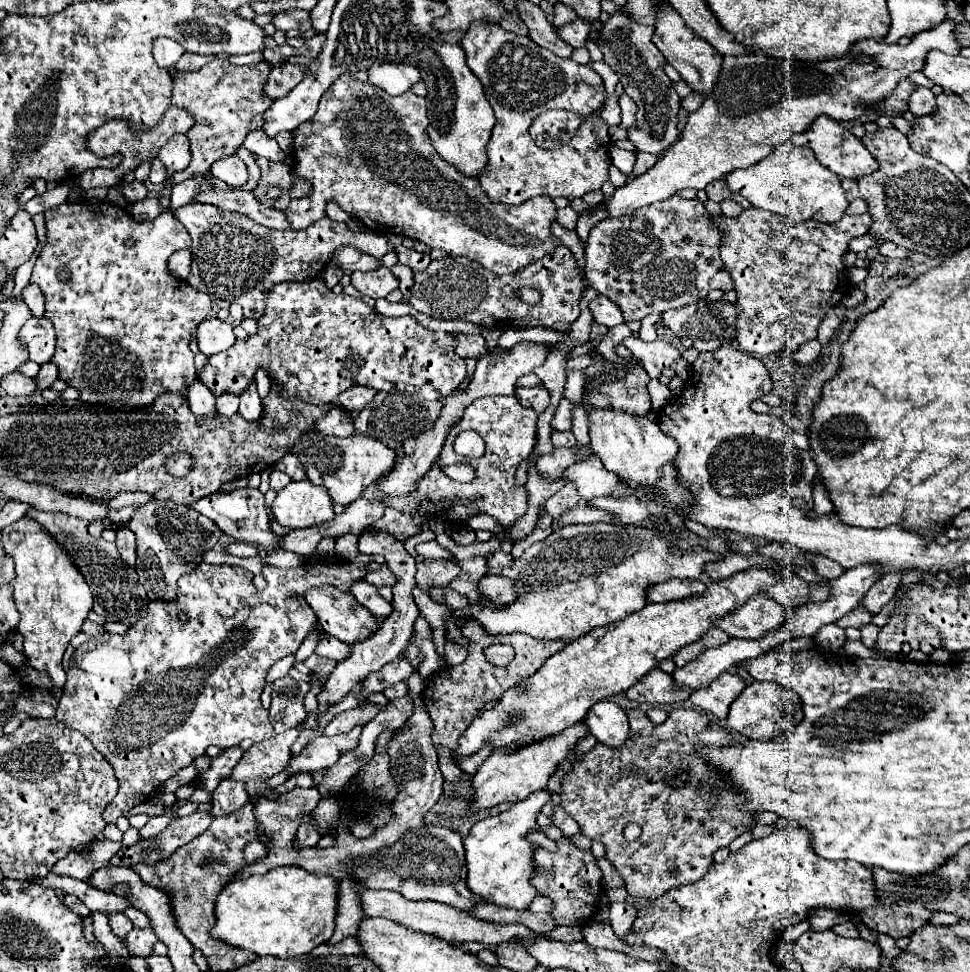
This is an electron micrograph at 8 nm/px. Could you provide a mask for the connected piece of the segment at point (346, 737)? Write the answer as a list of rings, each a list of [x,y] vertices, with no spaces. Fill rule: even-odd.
[[[354,727],[350,733],[340,733],[336,737],[316,737],[298,755],[292,755],[286,769],[290,771],[290,775],[298,775],[332,767],[344,753],[354,751],[358,747],[360,731],[360,727]]]

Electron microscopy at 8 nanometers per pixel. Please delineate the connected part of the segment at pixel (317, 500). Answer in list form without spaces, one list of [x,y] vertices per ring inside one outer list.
[[[292,481],[278,491],[272,503],[274,519],[290,529],[314,527],[334,517],[332,499],[320,487],[312,487],[308,481]]]

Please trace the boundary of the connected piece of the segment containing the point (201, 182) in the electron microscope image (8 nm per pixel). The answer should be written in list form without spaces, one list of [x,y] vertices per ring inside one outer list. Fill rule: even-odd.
[[[210,175],[206,177],[192,177],[192,179],[186,179],[182,183],[176,183],[172,187],[172,209],[178,209],[182,205],[188,205],[192,203],[192,195],[200,193],[200,191],[210,191],[210,183],[208,183]]]

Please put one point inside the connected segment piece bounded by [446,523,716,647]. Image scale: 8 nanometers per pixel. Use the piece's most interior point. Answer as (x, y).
(581, 576)

